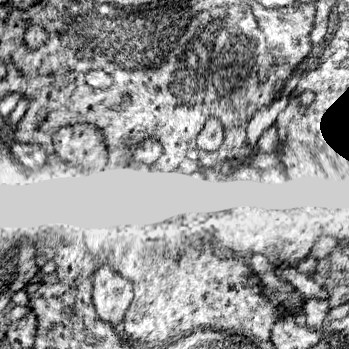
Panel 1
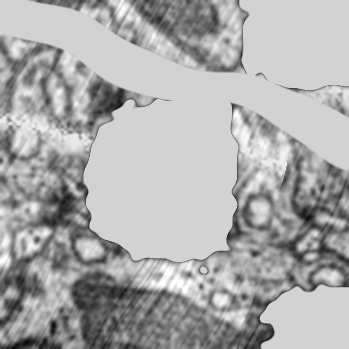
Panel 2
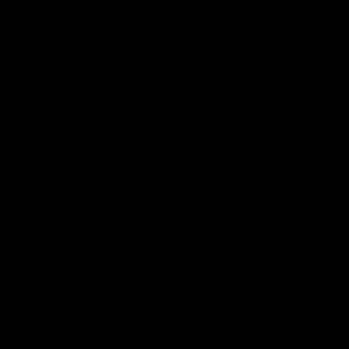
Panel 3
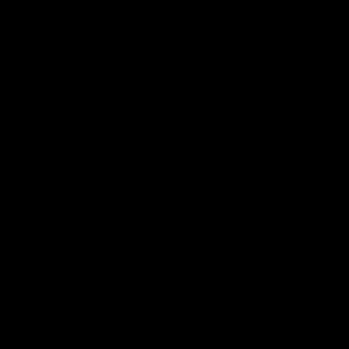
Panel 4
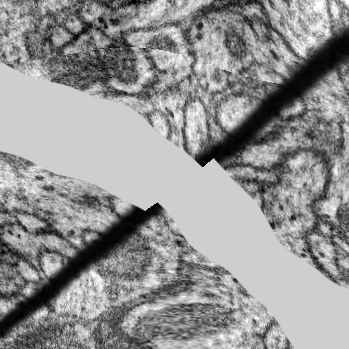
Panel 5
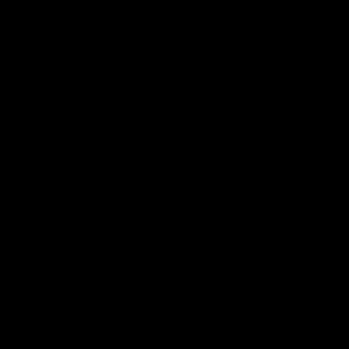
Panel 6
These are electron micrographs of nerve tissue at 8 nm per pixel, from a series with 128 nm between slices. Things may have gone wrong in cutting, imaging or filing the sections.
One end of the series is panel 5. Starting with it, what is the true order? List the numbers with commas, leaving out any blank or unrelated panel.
5, 1, 2

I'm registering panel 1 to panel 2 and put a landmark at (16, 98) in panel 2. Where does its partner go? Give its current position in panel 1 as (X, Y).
(344, 281)

